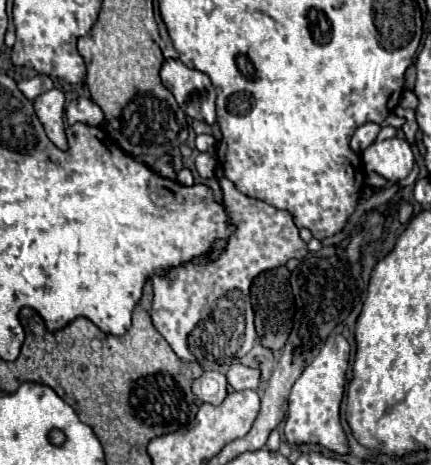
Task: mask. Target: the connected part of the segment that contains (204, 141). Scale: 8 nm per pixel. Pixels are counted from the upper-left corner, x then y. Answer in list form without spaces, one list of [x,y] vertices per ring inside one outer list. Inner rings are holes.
[[[200,134],[196,136],[195,147],[199,152],[216,152],[217,142],[210,134]]]

